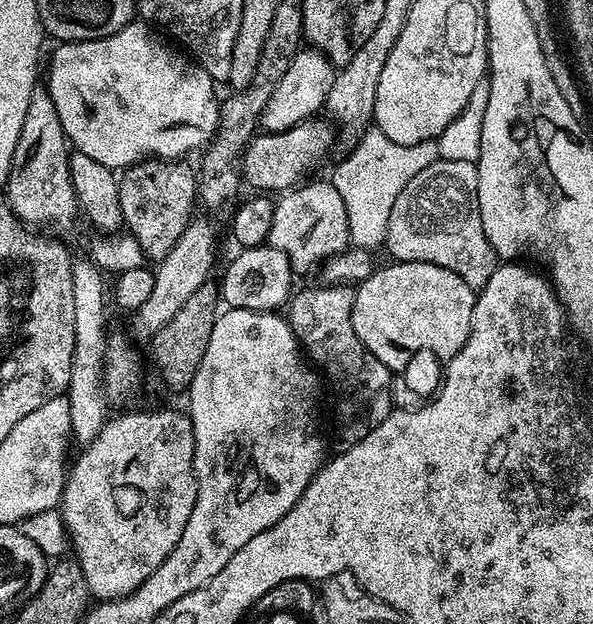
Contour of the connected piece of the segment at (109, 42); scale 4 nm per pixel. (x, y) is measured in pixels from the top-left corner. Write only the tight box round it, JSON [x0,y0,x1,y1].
[46,19,220,171]

